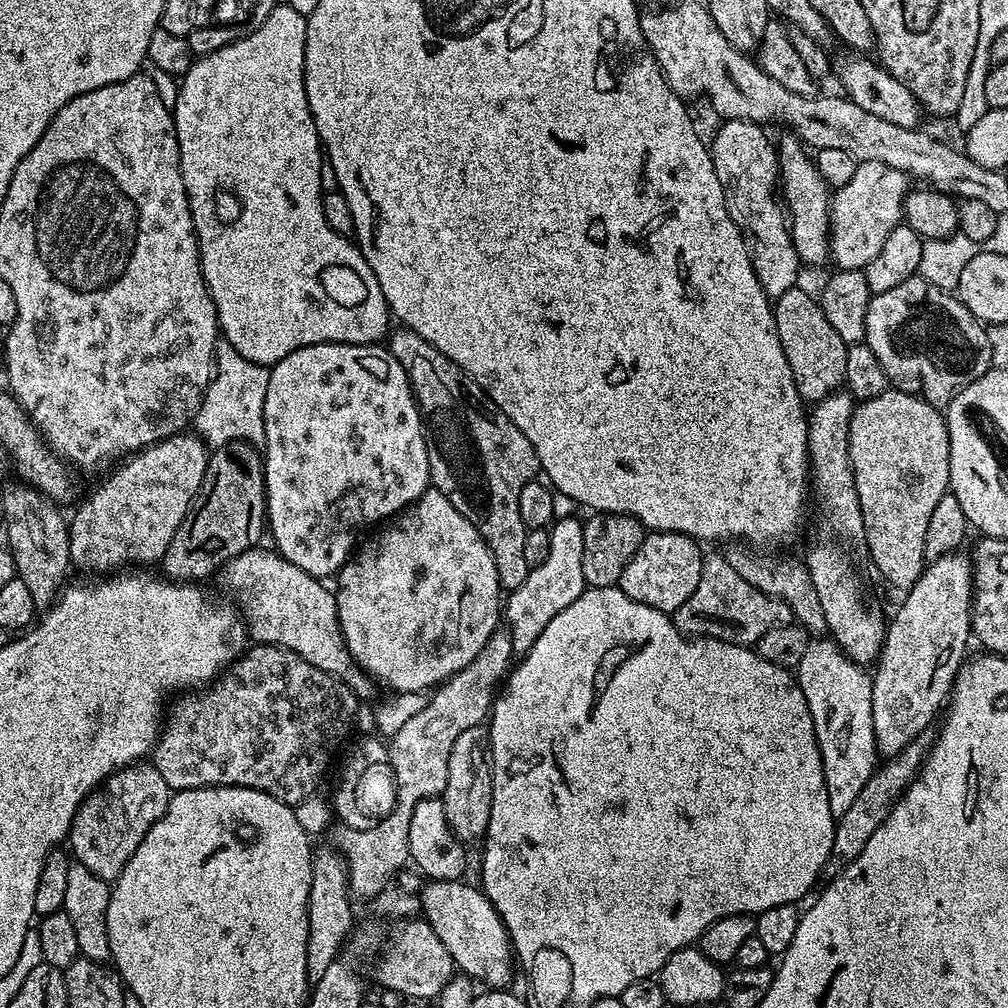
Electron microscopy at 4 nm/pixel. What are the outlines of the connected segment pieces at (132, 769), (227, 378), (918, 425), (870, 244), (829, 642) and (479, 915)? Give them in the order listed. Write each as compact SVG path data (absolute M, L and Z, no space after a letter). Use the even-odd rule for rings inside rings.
M137 762L126 768L117 768L80 803L72 819L66 844L75 863L86 866L86 870L90 870L90 874L98 874L98 878L115 882L134 850L138 850L142 838L146 838L150 826L166 814L169 799L170 789L151 762Z
M220 338L216 341L214 370L193 420L195 433L212 450L232 441L245 440L249 444L261 445L265 438L264 406L271 369L242 358L228 340Z
M895 386L878 394L878 398L859 401L850 418L850 466L854 470L858 506L862 506L863 547L868 547L868 556L877 574L890 587L897 588L900 594L909 592L926 567L924 547L930 517L938 507L938 501L950 492L950 438L945 413L922 397L902 392ZM891 520L892 544L876 544L876 536L883 534L884 524Z
M882 162L857 163L850 182L831 193L828 206L828 251L840 270L863 270L890 238L890 230L904 218L904 197L910 191L909 177Z
M816 638L809 642L794 675L802 694L806 694L806 706L810 706L814 718L814 734L826 778L826 798L830 798L832 815L838 818L850 810L856 792L866 786L878 767L872 717L872 678L861 665L849 660L831 638Z
M431 880L420 888L420 908L423 919L438 934L442 946L450 950L453 965L473 981L481 980L484 986L500 990L512 980L514 953L508 931L504 929L498 910L475 883L464 884L460 880Z

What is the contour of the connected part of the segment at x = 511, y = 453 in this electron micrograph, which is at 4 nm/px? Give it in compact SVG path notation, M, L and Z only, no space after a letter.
M403 326L393 327L386 337L386 347L388 353L408 371L408 381L412 383L412 394L420 410L420 426L426 442L431 487L446 494L454 510L458 510L458 514L466 517L478 534L482 534L494 558L494 570L498 570L501 589L511 590L522 586L529 570L525 557L528 529L522 522L522 514L518 514L518 494L526 482L537 479L540 466L534 446L530 446L530 438L526 438L526 434L522 434L522 430L518 430L518 426L514 426L514 422L502 414L498 405L457 364L416 336L414 330Z

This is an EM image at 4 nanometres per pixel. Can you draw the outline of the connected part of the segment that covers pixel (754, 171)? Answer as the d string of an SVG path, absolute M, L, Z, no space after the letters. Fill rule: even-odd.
M724 120L717 130L716 137L710 140L710 151L714 170L718 174L718 182L722 182L724 205L728 217L740 228L740 233L748 242L748 251L752 253L754 274L758 274L758 282L762 282L762 290L769 298L777 298L791 288L797 287L802 269L802 261L796 252L790 231L790 220L786 208L778 199L778 177L780 161L775 143L768 141L768 136L761 125L749 120Z

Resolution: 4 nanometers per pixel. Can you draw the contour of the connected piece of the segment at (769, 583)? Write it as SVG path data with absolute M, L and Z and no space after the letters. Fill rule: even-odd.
M732 542L725 548L728 549L723 549L722 554L730 562L730 566L734 566L734 570L738 570L738 574L742 574L746 582L750 582L767 596L773 596L775 600L783 600L786 606L790 606L795 623L801 624L810 634L828 632L826 614L822 614L822 602L818 602L818 590L814 590L814 582L810 578L807 567L801 561L799 564L792 556L767 556L764 553L767 551L753 550L744 542Z

